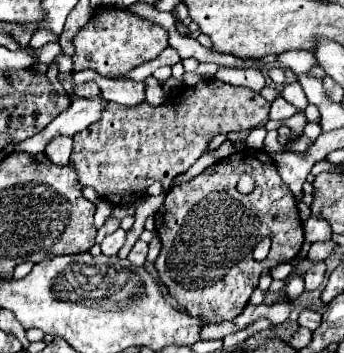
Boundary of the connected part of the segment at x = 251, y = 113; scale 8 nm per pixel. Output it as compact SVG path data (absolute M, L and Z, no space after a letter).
M218 80L200 82L196 84L194 96L190 96L188 100L176 96L164 102L162 106L150 106L148 102L140 102L136 106L122 106L116 102L108 102L106 108L102 110L102 118L74 136L74 150L70 162L76 168L80 184L92 186L102 200L110 202L112 206L132 204L132 192L142 196L146 188L156 180L160 180L166 190L176 174L186 172L206 152L208 142L216 134L252 130L258 124L264 124L268 120L268 114L270 114L270 102L264 100L258 92L242 86L222 84Z

